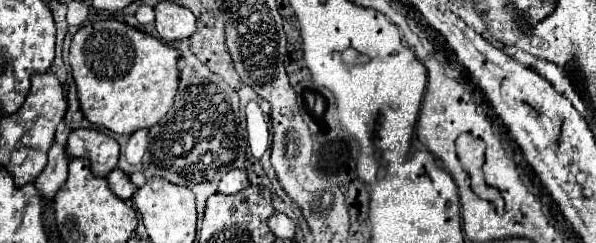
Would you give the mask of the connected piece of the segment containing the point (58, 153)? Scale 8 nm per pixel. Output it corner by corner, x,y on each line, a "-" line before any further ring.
55,140
51,150
49,150
49,164
45,166
45,170
35,180
35,188
39,190
39,194
45,200
53,200
57,190
65,184
67,164
69,164
69,156
65,152
65,146

